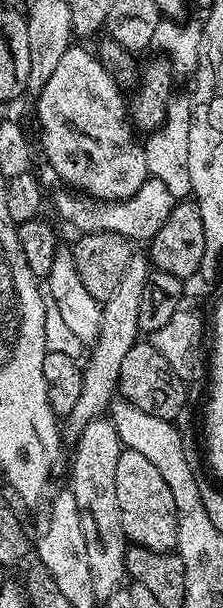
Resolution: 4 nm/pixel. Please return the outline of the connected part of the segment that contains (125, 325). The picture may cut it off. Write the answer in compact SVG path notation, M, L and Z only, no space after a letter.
M132 254L129 265L113 293L102 304L103 316L99 322L99 335L95 338L87 363L82 364L83 380L81 381L81 393L73 411L65 417L65 423L72 427L75 433L85 429L89 421L100 418L110 408L113 398L116 396L119 386L119 374L121 373L121 360L125 353L140 338L141 332L137 321L137 309L141 309L141 293L145 293L145 281L149 274L149 259L146 254Z

